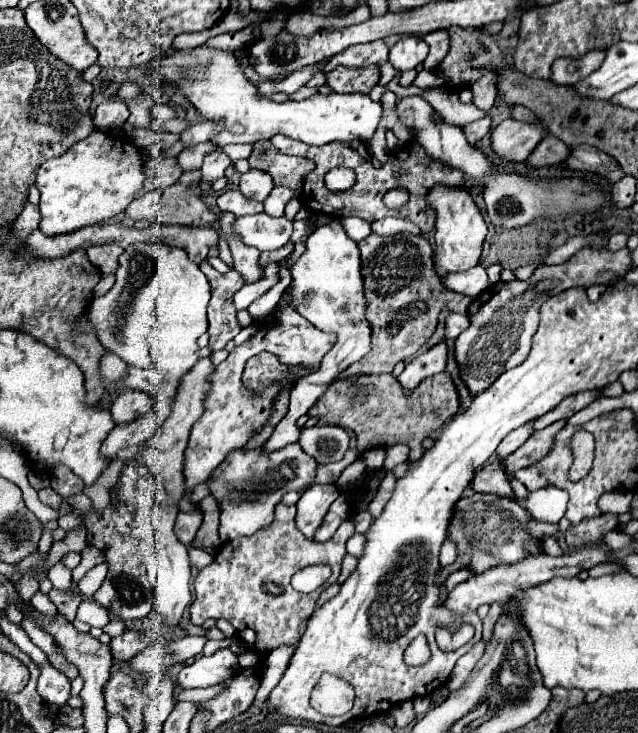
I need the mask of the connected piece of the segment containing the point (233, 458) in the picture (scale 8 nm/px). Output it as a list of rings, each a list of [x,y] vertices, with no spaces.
[[[298,443],[272,453],[266,453],[260,447],[230,451],[218,467],[220,473],[212,473],[206,479],[210,495],[216,499],[220,509],[220,535],[230,535],[230,539],[250,537],[256,531],[270,527],[274,521],[274,509],[282,501],[282,495],[310,485],[316,475],[316,467],[318,463],[304,453]]]

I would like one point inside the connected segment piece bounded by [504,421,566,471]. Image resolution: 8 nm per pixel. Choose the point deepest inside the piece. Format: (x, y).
(540, 444)

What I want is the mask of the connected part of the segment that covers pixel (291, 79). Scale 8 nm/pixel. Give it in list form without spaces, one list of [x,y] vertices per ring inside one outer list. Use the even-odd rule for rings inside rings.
[[[304,67],[284,77],[284,93],[292,95],[294,91],[298,91],[298,87],[304,87],[312,79],[314,73],[316,73],[316,67]]]

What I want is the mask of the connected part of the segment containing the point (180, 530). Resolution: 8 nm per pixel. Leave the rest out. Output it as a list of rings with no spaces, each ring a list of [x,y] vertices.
[[[194,509],[194,511],[188,511],[188,513],[180,511],[178,519],[176,519],[176,527],[174,527],[176,537],[184,545],[190,545],[196,531],[198,531],[198,527],[200,527],[200,523],[202,523],[202,511],[200,509]]]

